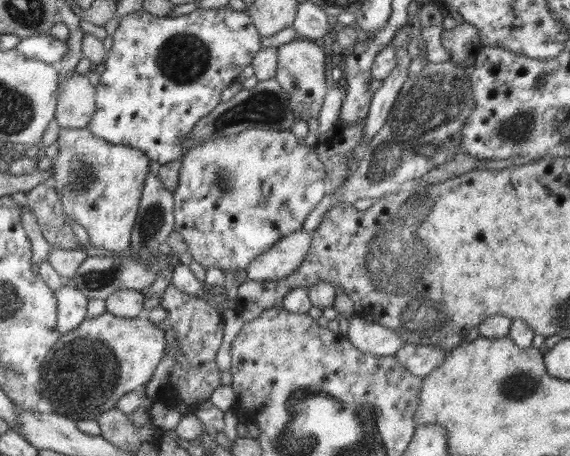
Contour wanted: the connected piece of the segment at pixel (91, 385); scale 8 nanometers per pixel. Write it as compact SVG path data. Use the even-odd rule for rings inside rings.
M110 313L95 318L86 317L78 328L62 335L50 349L49 356L41 364L39 393L50 402L55 413L74 421L96 419L98 415L110 410L116 401L127 392L145 386L152 378L155 368L162 360L166 339L165 330L152 323L145 315L136 318L120 318Z

